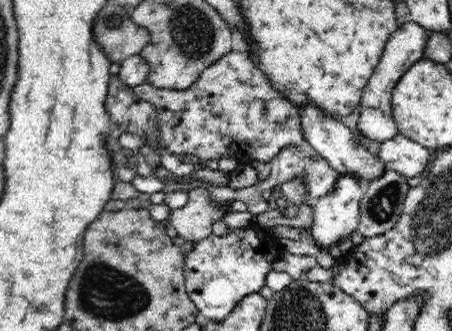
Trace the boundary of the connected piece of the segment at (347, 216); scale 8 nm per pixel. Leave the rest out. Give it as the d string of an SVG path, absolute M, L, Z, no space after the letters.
M337 173L337 181L333 189L313 201L313 217L315 222L311 227L311 234L317 240L317 248L321 251L327 251L327 247L336 244L343 239L347 239L358 229L358 223L361 215L361 199L364 192L361 188L362 179L352 173Z

